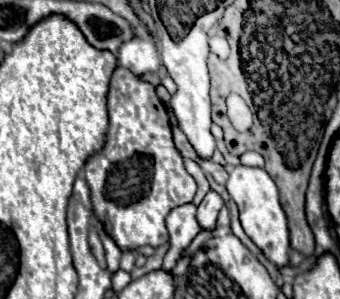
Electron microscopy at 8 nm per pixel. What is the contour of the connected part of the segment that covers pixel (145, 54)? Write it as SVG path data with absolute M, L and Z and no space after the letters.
M136 38L120 46L118 64L122 64L134 74L146 74L146 72L156 72L162 66L162 58L154 42Z

